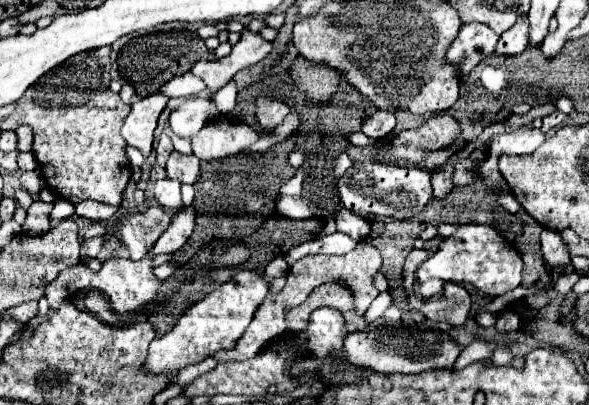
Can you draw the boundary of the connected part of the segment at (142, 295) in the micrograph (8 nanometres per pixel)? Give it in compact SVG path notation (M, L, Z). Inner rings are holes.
M145 256L139 262L125 260L125 258L109 258L109 260L103 262L103 266L101 266L99 272L93 272L91 268L81 266L81 264L77 264L75 268L67 268L67 272L59 274L59 280L55 280L55 284L47 286L45 298L49 302L49 308L59 308L65 298L71 300L81 290L99 290L105 296L109 296L113 312L117 316L125 316L125 314L129 314L129 312L145 306L147 302L151 302L155 298L159 286L163 284L161 280L157 280L153 276L151 260L153 260L151 256Z

